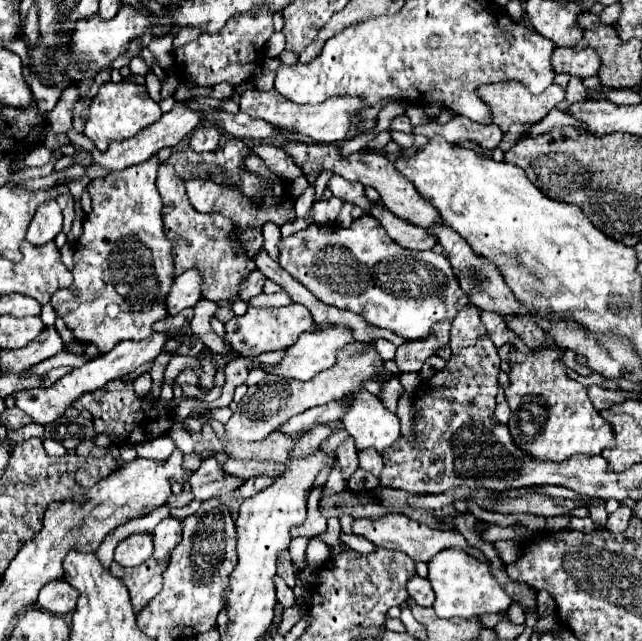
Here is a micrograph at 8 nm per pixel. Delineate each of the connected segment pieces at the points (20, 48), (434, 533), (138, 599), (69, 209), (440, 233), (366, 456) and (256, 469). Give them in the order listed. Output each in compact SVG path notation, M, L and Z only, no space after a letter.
M14 38L12 42L8 42L8 50L12 50L14 54L18 54L24 66L28 65L29 56L28 52L26 52L26 44L20 38Z
M388 512L384 516L380 516L378 520L368 520L368 518L358 518L354 520L352 524L352 532L358 534L358 536L364 536L368 538L370 542L374 542L378 548L392 548L392 550L400 550L404 554L408 554L414 562L422 560L422 562L428 562L434 554L438 554L440 550L446 550L446 548L460 548L464 550L466 554L478 558L480 562L486 562L486 556L478 550L478 548L472 548L468 546L468 542L464 540L464 536L456 530L432 530L428 528L426 524L418 524L416 520L404 516L404 514L396 514L396 512Z
M148 558L144 564L132 566L132 568L124 568L116 562L112 562L110 572L124 580L124 584L130 590L132 606L136 612L140 612L146 606L146 602L152 600L160 592L162 574L164 574L166 566L168 566L168 560L164 564L160 564L160 560Z
M64 194L64 196L58 196L56 202L58 202L58 206L62 208L62 214L64 214L64 232L68 232L70 226L72 226L72 220L74 220L74 196Z
M432 224L428 228L436 240L442 244L442 248L448 252L448 260L452 264L452 270L460 282L460 288L470 296L470 302L474 306L478 306L480 310L492 310L492 312L500 312L502 316L508 316L508 314L530 314L530 310L526 310L516 298L514 294L510 292L510 288L504 284L504 278L500 276L500 272L496 270L494 264L490 264L488 260L480 258L478 254L472 252L472 248L468 246L468 242L458 234L454 232L452 228L448 228L446 224Z
M368 448L368 450L358 452L358 458L360 458L360 468L362 470L368 470L374 476L380 476L384 464L382 464L382 456L374 448Z
M228 458L224 464L220 464L222 472L228 472L230 476L236 478L250 478L256 474L270 474L276 476L282 470L284 464L274 464L274 462L254 462L254 460L234 460Z

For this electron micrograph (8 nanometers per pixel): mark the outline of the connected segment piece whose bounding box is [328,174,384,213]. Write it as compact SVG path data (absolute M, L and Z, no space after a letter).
M336 174L330 178L328 188L332 190L332 194L334 194L336 198L340 198L340 200L348 200L348 202L354 202L354 204L360 206L365 213L370 211L370 206L384 206L381 200L375 203L368 202L366 196L364 196L364 186L362 184L359 182L348 182L348 180L344 180L344 178L336 176Z

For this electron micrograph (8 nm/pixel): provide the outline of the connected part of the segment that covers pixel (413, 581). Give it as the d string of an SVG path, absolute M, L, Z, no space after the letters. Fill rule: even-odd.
M418 574L412 576L406 584L406 590L408 590L408 596L422 607L432 607L435 601L435 594L432 590L430 582L426 578L420 578Z

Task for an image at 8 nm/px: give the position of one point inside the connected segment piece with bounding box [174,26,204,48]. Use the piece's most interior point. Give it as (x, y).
(189, 33)

